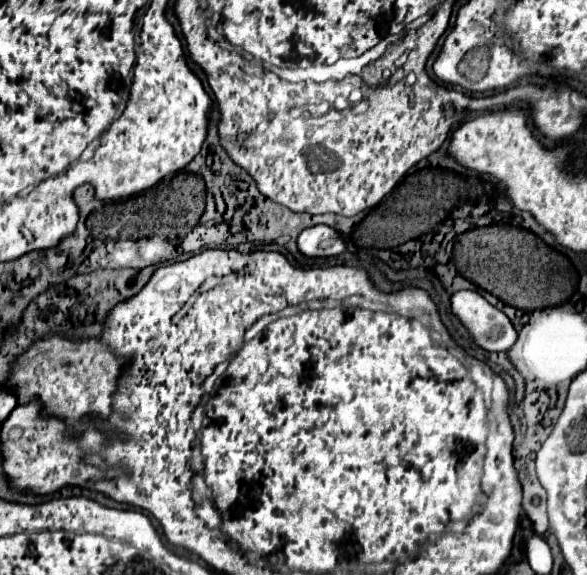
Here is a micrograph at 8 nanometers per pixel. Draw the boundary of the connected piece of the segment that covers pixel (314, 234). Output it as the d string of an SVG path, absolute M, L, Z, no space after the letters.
M312 226L298 236L298 250L308 258L336 256L344 250L344 242L340 240L338 232L334 232L332 228Z

